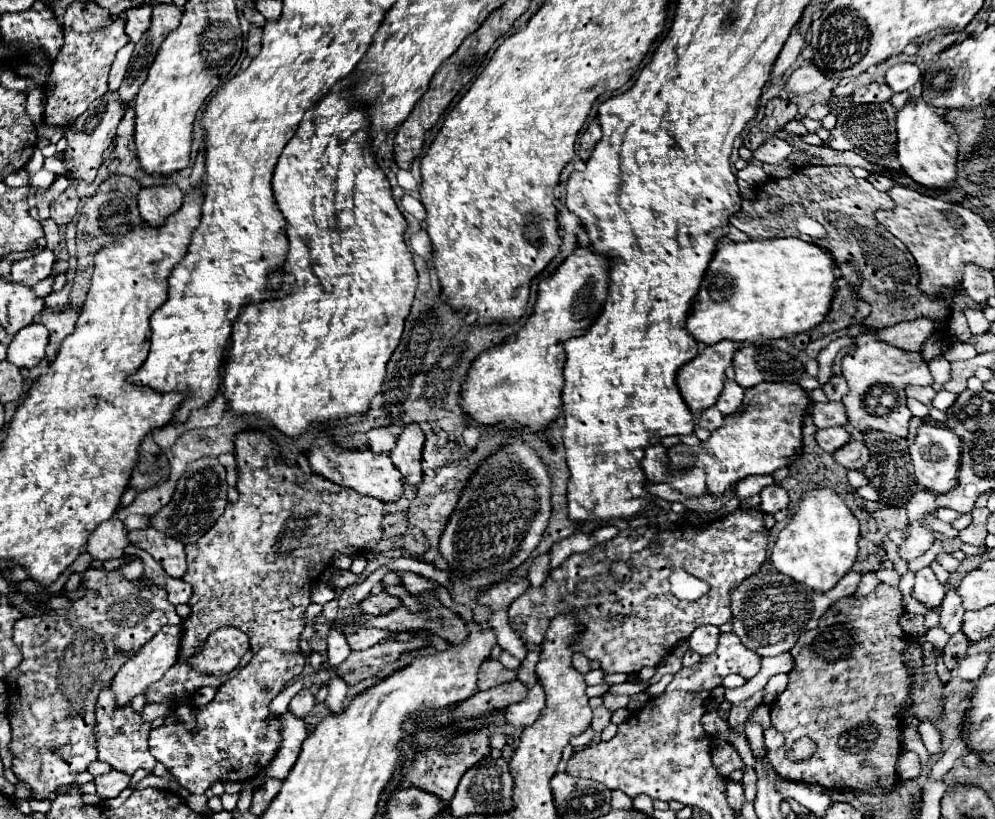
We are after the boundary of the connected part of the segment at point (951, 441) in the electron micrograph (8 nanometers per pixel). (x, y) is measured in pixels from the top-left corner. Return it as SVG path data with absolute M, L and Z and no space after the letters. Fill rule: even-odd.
M923 423L919 427L917 439L913 445L909 445L913 469L915 469L915 479L919 485L933 493L947 493L955 487L957 475L959 475L959 463L961 463L961 437L953 435L947 427L939 427L933 423Z

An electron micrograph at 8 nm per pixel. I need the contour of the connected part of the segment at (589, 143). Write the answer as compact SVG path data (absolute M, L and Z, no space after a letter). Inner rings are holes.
M589 123L589 127L585 129L585 133L581 135L581 143L579 143L579 157L583 161L589 159L591 149L595 147L595 143L601 139L601 125L599 123Z

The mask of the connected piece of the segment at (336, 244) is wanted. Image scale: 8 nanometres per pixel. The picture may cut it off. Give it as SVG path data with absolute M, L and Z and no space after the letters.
M349 77L343 79L341 83L337 83L323 99L321 103L307 111L293 135L293 139L289 139L289 143L285 145L275 173L273 173L273 195L277 201L277 207L281 209L281 213L285 215L287 221L287 237L289 237L289 255L285 261L285 271L295 275L295 287L293 293L285 299L285 301L267 301L261 305L245 305L241 309L239 319L233 325L233 333L231 333L231 347L227 351L227 359L225 359L225 373L223 373L223 397L227 399L229 411L233 417L239 415L257 415L265 421L269 421L277 431L281 431L283 435L291 437L291 439L299 439L313 423L331 423L331 419L347 419L347 417L363 417L369 411L369 403L371 399L377 395L377 391L381 389L381 383L385 381L387 375L387 361L391 359L395 347L399 345L399 339L403 335L403 327L405 327L405 319L411 311L411 303L413 303L413 293L417 289L417 273L411 261L411 253L403 241L403 233L405 233L405 217L399 213L393 195L391 195L391 187L389 181L385 179L383 171L377 167L375 163L375 155L373 149L369 145L367 137L367 129L369 129L369 119L365 117L365 113L361 113L363 109L357 105L351 105L349 101L349 87L351 81Z

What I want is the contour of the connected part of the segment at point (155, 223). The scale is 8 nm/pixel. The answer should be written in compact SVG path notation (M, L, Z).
M151 187L141 189L137 209L143 221L151 227L159 227L165 223L169 215L173 215L183 203L183 191L179 187Z

